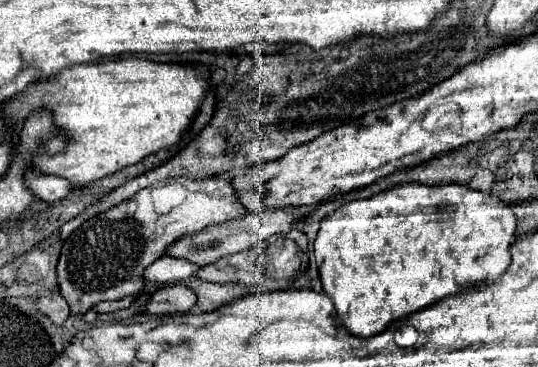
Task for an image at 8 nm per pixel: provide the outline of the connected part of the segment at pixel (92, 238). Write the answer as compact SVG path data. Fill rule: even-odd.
M174 178L168 180L168 184L164 184L164 188L148 188L138 192L136 196L132 196L130 200L122 202L118 208L122 208L124 218L116 220L116 208L110 210L114 216L108 218L90 218L88 222L84 222L78 230L74 230L64 246L62 246L62 254L58 260L58 284L60 284L60 294L66 298L66 302L70 304L70 314L86 314L94 304L102 302L102 300L120 300L124 296L132 296L138 294L144 288L144 270L146 266L150 266L156 258L160 258L166 252L166 246L170 246L172 242L176 242L178 238L186 236L186 234L196 234L200 230L204 230L206 226L212 224L220 224L220 222L228 222L234 218L240 218L246 214L244 206L238 202L236 190L232 188L232 184L228 180L218 180L218 178L202 178L202 180L190 180L190 178ZM158 190L162 190L160 198L154 198L154 194L158 194Z

